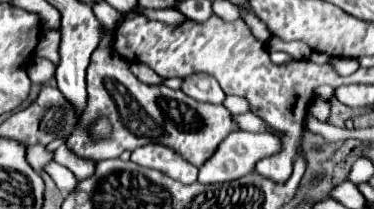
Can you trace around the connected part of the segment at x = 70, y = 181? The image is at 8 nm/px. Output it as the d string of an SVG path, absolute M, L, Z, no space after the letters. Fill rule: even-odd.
M50 161L50 163L44 167L44 171L52 177L52 181L56 183L56 187L58 187L62 193L74 191L74 187L76 187L78 181L76 181L76 177L74 177L74 173L72 173L70 169L58 165L56 161Z

